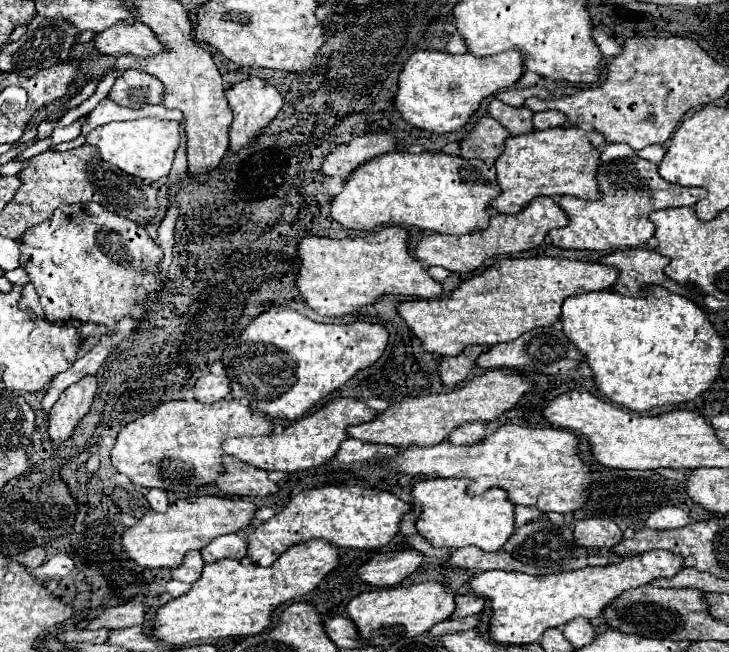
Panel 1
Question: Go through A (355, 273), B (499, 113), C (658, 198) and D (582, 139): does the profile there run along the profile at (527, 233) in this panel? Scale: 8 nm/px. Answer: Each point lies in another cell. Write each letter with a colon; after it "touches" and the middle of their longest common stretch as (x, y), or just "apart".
A: touches (420, 260)
B: apart
C: touches (567, 216)
D: touches (526, 206)

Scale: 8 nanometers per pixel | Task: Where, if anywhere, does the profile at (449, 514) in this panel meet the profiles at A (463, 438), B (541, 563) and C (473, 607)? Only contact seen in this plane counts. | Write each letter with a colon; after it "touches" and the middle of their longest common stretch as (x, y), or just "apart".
A: apart
B: touches (482, 548)
C: apart

